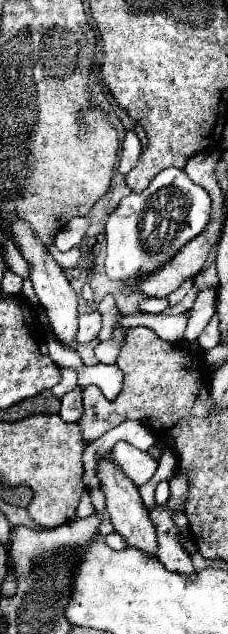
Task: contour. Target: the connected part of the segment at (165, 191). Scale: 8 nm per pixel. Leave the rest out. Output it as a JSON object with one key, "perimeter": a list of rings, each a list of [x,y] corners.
{"perimeter":[[[167,168],[141,194],[125,196],[107,220],[107,276],[113,280],[131,280],[139,272],[153,272],[175,256],[187,240],[203,232],[211,214],[209,194],[193,184],[185,170]]]}

